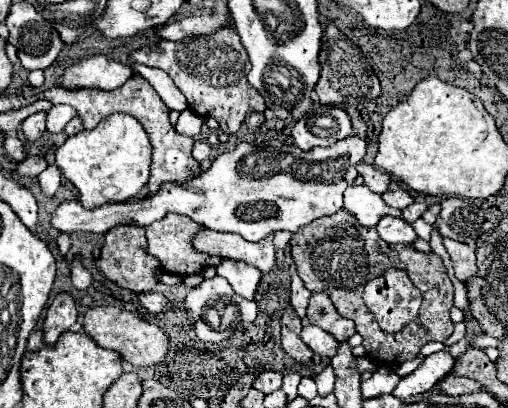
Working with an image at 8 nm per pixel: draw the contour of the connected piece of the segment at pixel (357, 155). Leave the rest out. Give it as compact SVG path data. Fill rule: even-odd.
M350 136L328 148L312 148L300 152L296 146L286 146L280 140L254 146L240 142L232 152L220 154L210 170L202 172L188 184L164 184L152 198L132 204L106 204L104 208L86 210L78 200L62 202L52 214L52 228L60 232L88 230L94 234L108 232L112 226L136 222L148 226L168 212L190 216L204 228L218 232L236 232L248 242L258 242L272 232L298 228L316 218L336 214L342 208L342 192L356 180L356 166L366 154L366 142ZM278 172L278 174L272 174Z

